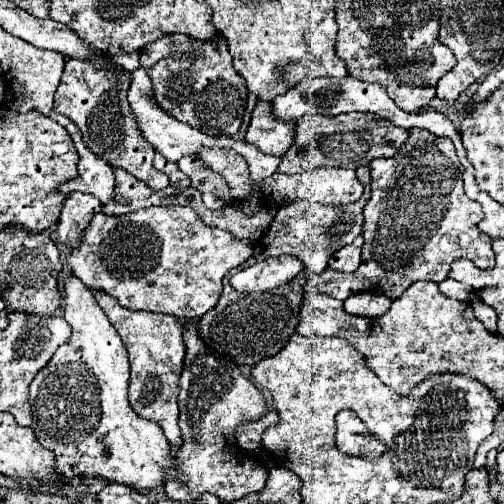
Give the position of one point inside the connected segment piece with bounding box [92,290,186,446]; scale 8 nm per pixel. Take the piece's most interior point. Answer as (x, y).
(154, 341)

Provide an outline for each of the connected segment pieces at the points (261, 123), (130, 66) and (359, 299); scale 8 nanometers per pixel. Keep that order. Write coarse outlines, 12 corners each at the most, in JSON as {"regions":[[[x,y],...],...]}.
{"regions":[[[258,102],[246,142],[270,156],[284,156],[294,142],[294,124],[268,116]],[[138,54],[114,56],[124,70],[134,72],[140,68]],[[362,292],[344,300],[344,310],[360,316],[378,316],[392,300]]]}

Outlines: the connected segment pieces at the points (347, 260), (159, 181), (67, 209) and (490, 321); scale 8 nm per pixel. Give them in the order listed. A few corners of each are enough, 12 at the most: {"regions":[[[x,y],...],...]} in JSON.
{"regions":[[[364,238],[334,252],[328,266],[336,272],[354,272],[360,266]],[[68,60],[54,110],[86,146],[152,190],[154,168],[126,100],[130,78]],[[68,194],[58,220],[58,240],[70,248],[92,214],[96,196]],[[480,298],[472,300],[476,318],[496,332],[496,312]]]}

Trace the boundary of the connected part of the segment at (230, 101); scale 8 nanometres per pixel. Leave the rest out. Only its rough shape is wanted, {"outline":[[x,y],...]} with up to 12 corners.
{"outline":[[224,38],[148,76],[160,108],[208,136],[238,132],[246,84]]}

